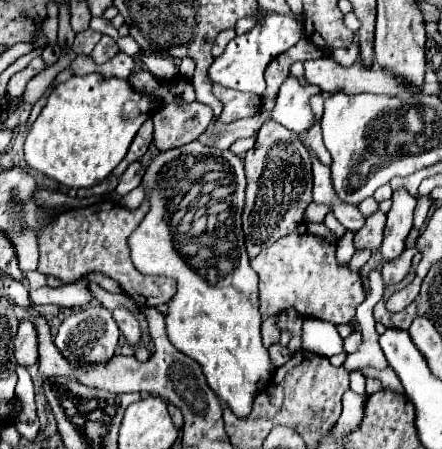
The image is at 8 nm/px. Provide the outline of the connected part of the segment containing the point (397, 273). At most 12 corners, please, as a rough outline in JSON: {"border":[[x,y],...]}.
{"border":[[417,247],[405,249],[399,259],[383,265],[385,287],[409,275]]}

